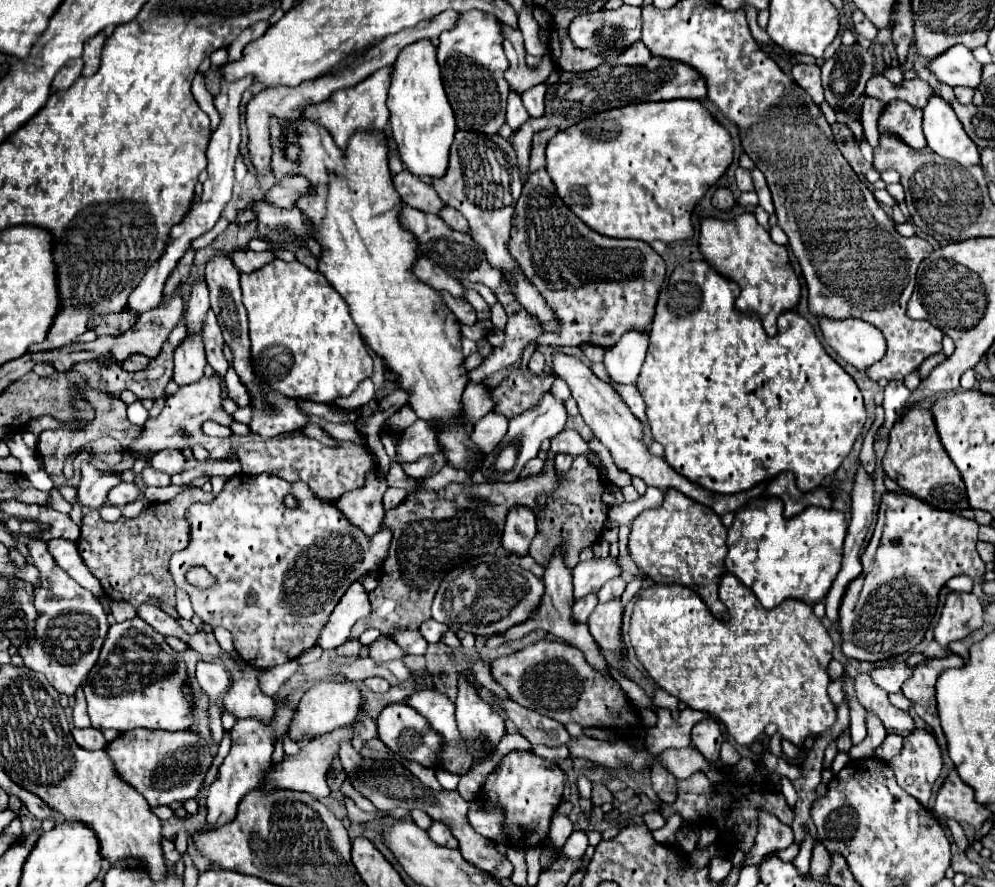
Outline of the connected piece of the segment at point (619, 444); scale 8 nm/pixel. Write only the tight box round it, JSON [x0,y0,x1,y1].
[553,354,731,516]

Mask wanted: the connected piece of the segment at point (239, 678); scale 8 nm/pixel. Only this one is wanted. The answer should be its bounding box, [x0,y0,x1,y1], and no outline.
[222,654,275,726]

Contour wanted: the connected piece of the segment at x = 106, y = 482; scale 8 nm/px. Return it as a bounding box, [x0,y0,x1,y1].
[79,462,121,510]

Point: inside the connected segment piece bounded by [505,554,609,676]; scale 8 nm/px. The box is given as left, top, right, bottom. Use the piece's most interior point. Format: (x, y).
(555, 615)

